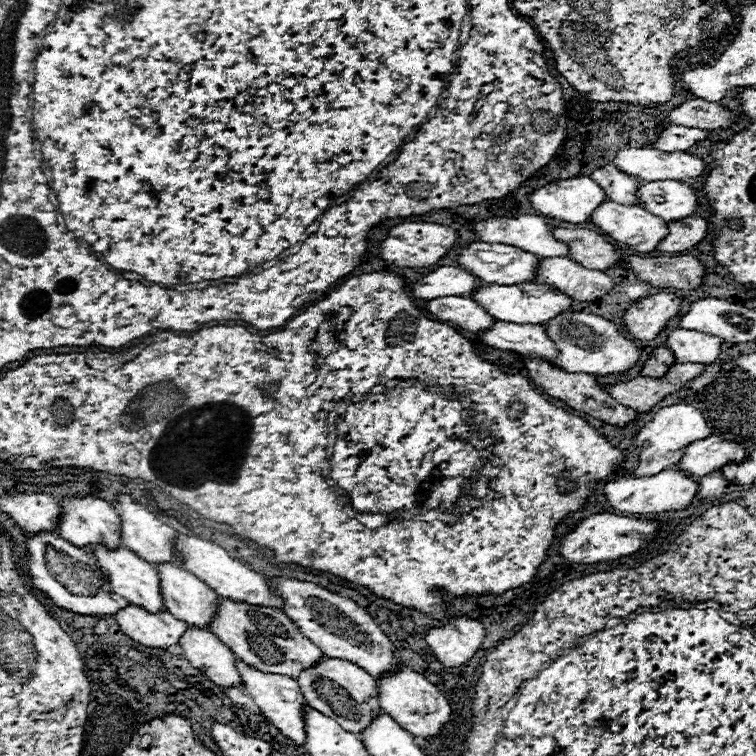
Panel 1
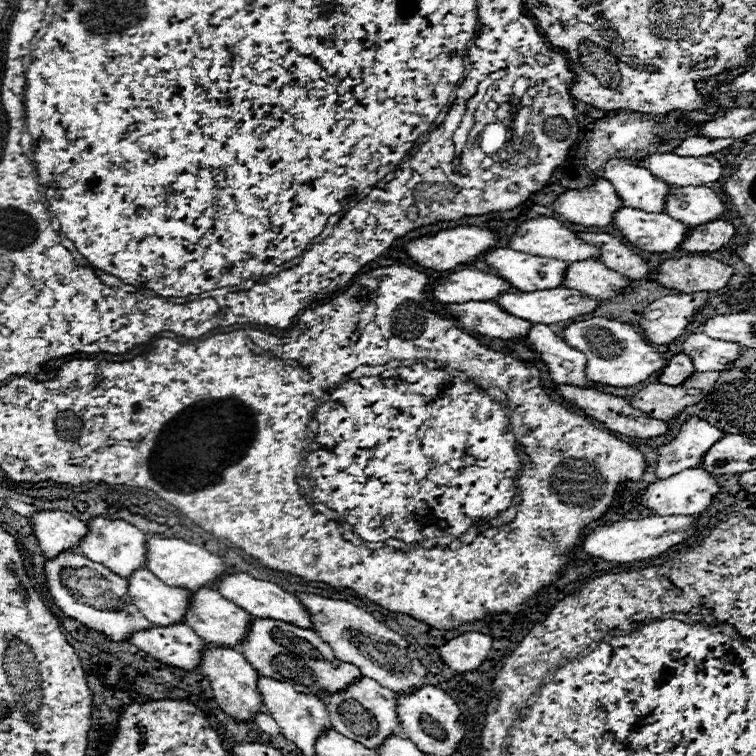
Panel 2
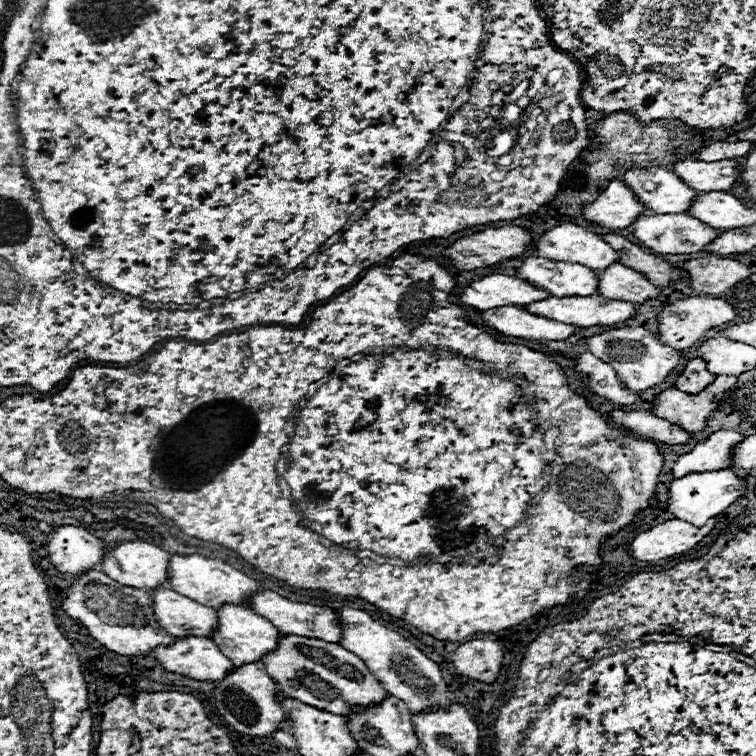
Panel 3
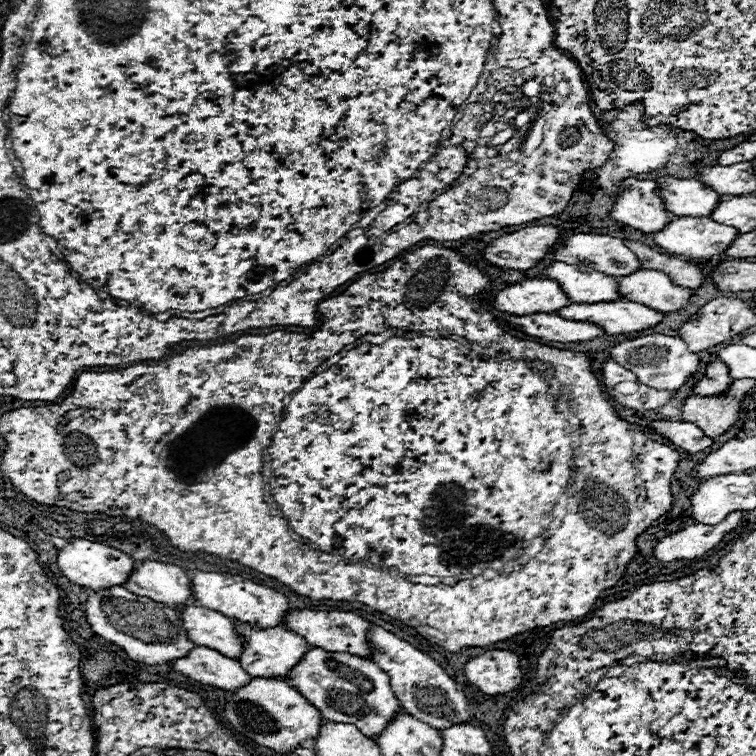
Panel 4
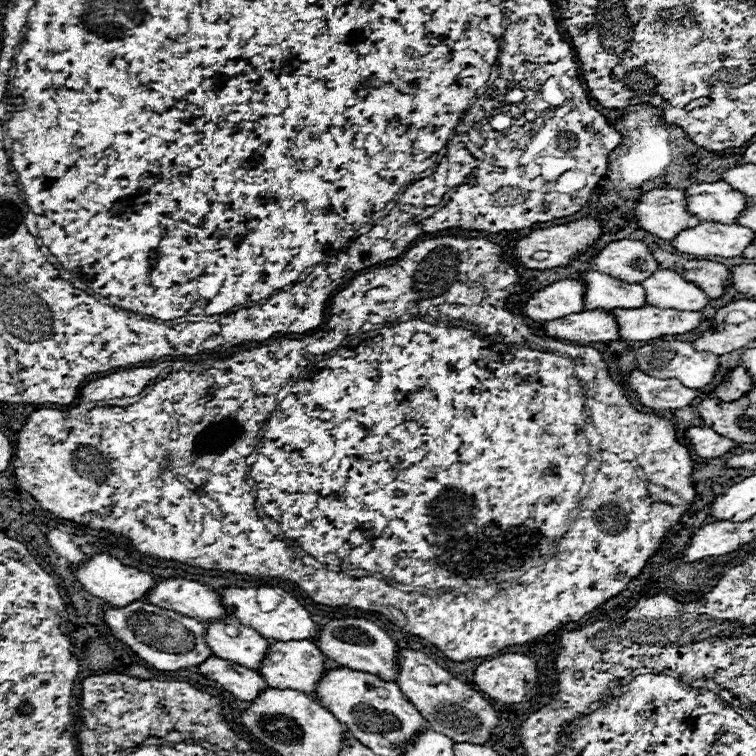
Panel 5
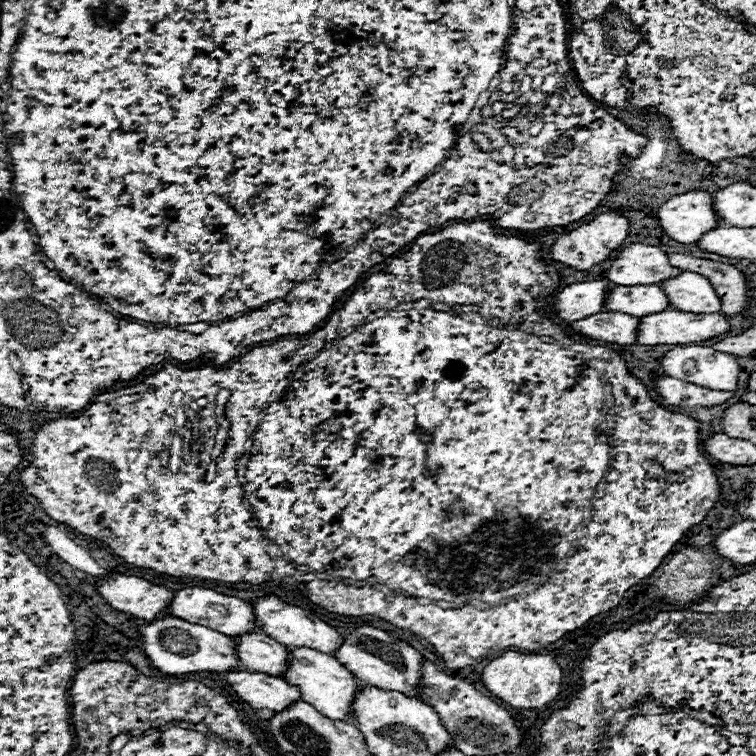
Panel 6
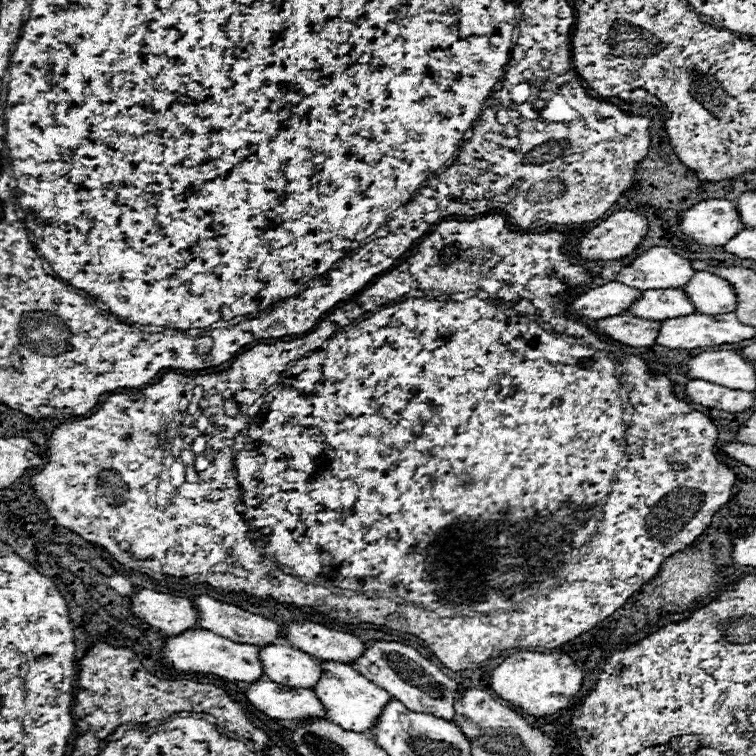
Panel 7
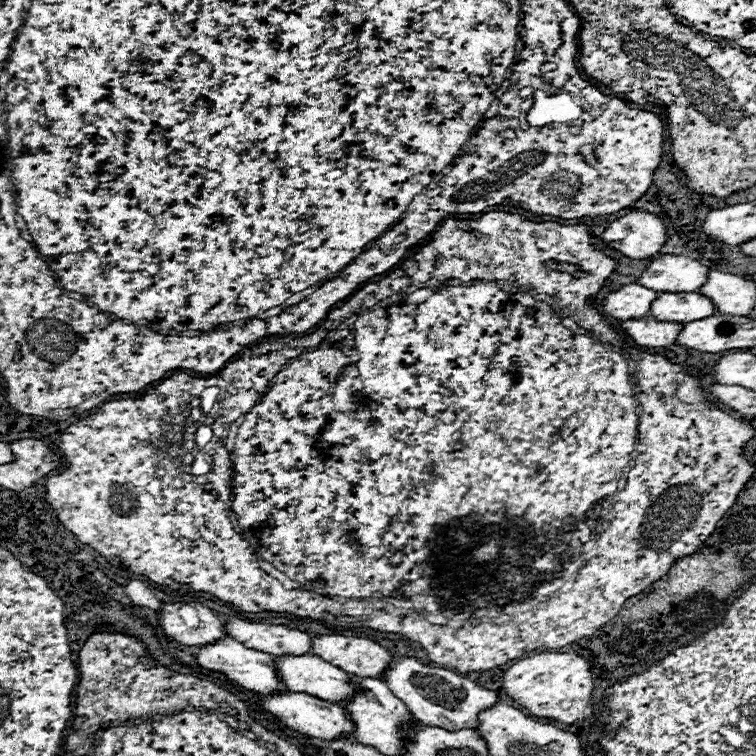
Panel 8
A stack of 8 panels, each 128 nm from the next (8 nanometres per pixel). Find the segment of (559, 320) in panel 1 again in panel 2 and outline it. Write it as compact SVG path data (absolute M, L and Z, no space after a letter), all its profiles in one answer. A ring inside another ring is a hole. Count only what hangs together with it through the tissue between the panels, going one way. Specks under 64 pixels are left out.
M602 316L570 322L564 328L562 338L574 350L580 350L586 356L586 378L600 384L636 386L648 380L652 374L660 372L668 362L668 356L650 346L648 340L632 324L622 324L618 320L608 320Z

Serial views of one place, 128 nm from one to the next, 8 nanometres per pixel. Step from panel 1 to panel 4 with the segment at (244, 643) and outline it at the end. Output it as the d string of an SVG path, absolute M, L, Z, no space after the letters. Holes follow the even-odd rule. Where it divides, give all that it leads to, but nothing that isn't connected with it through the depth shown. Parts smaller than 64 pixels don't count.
M310 646L304 658L290 670L286 682L292 688L298 688L298 692L322 712L322 718L354 724L372 740L402 708L390 688L390 678L374 662L350 656L348 652L326 652L318 646Z

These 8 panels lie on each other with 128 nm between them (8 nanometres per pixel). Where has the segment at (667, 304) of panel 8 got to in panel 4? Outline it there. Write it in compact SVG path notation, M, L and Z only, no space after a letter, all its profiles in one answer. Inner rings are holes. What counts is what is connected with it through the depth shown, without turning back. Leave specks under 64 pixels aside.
M552 262L542 270L542 274L548 280L556 280L560 284L562 292L572 302L594 304L598 300L604 300L604 302L618 300L618 282L616 282L616 278L606 276L602 272L596 272L588 266Z

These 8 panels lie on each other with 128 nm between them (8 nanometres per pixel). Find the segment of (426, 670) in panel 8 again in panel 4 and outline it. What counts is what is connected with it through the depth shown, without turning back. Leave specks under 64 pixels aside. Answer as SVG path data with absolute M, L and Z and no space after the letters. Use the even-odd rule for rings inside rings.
M290 610L284 616L284 624L290 632L302 636L308 644L320 646L328 652L350 652L362 658L368 658L370 650L366 644L366 630L368 630L368 620L364 620L362 616L354 614L354 612L326 612L326 610Z

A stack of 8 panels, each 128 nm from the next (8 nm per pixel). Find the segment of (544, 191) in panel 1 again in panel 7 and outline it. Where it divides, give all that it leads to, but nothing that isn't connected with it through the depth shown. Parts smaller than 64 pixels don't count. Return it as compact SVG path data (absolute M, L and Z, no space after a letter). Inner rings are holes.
M710 198L682 210L678 228L698 244L722 246L744 226L736 212L736 204L724 198Z

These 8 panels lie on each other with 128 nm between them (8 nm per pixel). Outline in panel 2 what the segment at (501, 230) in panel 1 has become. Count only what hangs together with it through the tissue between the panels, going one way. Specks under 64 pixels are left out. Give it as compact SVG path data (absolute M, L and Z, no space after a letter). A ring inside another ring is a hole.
M532 218L522 222L514 236L508 238L510 248L536 256L558 256L558 260L590 260L600 254L592 244L576 238L576 234L554 218Z

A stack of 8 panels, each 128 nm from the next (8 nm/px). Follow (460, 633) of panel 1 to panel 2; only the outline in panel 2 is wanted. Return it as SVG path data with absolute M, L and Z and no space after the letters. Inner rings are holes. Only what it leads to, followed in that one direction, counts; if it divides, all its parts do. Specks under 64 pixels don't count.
M464 632L448 640L440 648L440 656L452 670L466 672L466 670L476 670L488 656L490 648L492 648L490 636L482 632Z

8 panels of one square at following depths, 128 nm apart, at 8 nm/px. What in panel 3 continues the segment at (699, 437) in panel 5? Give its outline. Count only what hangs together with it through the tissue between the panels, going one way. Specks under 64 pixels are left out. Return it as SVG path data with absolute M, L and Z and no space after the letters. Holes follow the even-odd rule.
M612 410L608 412L610 420L626 430L646 436L648 440L664 442L664 444L686 444L690 434L664 418L658 418L646 410Z

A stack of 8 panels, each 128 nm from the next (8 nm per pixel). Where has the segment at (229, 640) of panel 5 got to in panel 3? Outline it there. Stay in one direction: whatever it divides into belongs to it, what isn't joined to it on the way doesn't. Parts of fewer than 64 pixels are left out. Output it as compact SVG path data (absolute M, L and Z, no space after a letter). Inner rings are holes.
M170 588L150 590L156 620L172 636L208 636L216 626L216 610Z

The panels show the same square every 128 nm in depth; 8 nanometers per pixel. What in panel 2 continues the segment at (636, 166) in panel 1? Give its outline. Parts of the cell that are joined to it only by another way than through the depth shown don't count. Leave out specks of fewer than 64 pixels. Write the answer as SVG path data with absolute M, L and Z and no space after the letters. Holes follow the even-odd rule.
M648 154L642 160L632 160L650 168L654 176L662 176L668 184L712 184L722 178L722 164L712 156L676 156L676 154Z

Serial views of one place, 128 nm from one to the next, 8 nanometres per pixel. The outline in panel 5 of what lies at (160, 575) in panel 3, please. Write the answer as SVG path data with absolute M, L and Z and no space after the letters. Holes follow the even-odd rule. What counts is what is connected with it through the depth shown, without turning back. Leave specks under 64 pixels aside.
M186 578L158 580L154 588L144 596L144 600L148 600L150 604L158 604L158 608L182 612L182 616L200 618L202 622L230 616L214 590Z

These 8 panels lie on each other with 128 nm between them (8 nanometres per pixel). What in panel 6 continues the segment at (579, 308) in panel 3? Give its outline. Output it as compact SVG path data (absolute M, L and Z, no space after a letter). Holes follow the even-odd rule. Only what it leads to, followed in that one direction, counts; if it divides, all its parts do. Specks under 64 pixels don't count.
M664 310L640 318L638 344L694 344L720 334L730 328L728 320L720 314L692 314L680 310Z

